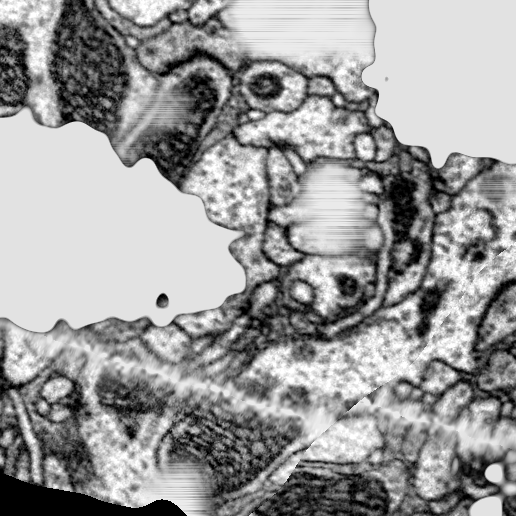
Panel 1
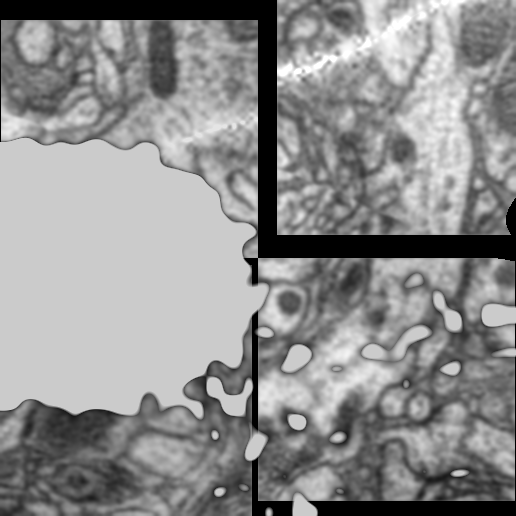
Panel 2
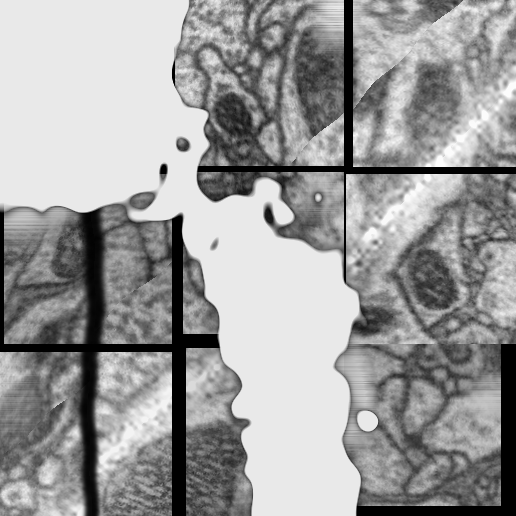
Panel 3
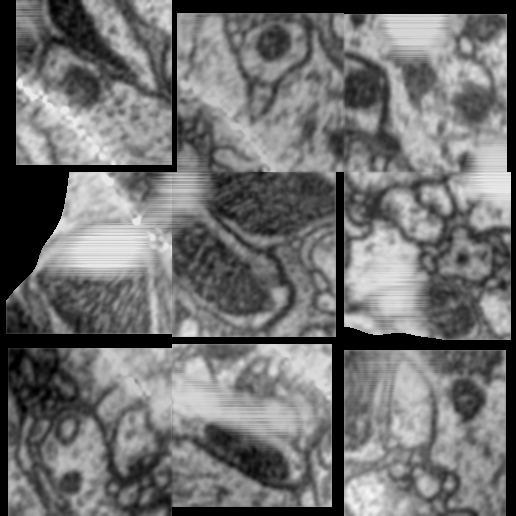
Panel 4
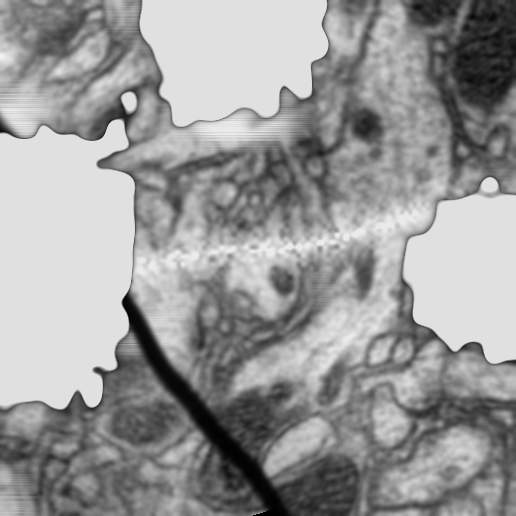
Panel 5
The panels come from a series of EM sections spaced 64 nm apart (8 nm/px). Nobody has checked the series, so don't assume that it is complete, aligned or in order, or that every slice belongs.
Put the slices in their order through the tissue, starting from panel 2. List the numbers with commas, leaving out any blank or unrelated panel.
2, 5, 1, 4, 3

